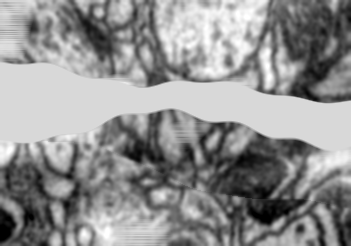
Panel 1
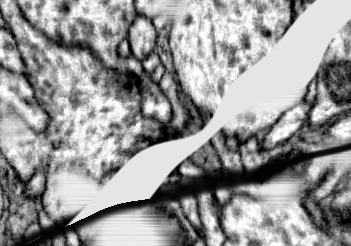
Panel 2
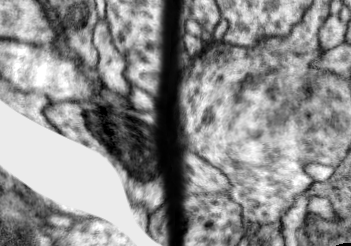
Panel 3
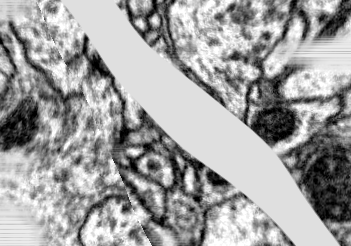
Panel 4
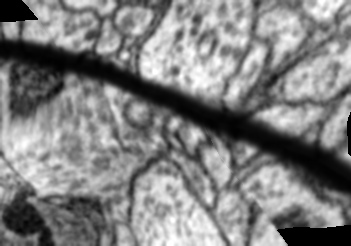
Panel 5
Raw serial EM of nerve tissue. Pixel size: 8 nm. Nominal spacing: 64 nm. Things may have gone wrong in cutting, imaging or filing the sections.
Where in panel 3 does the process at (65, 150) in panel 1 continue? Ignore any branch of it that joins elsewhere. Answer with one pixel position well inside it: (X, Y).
(337, 62)

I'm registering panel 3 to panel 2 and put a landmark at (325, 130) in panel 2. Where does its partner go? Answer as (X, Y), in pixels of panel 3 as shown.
(75, 85)

